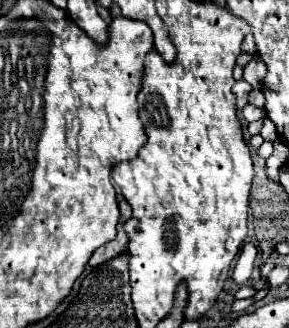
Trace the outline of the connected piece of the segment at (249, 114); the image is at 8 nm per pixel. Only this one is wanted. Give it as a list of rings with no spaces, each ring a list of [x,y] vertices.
[[[247,104],[245,108],[243,108],[243,118],[247,120],[247,122],[255,122],[255,120],[263,120],[267,114],[265,114],[265,110],[263,108],[257,108],[257,106],[253,106],[253,104]]]

